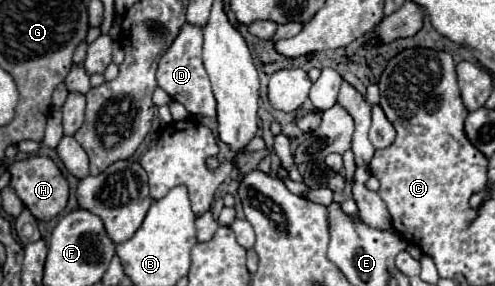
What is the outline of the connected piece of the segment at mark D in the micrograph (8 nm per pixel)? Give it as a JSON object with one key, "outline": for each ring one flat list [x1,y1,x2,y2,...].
{"outline":[[185,25,169,51,161,57,159,69,157,69,157,83,163,91,171,95,173,101,181,103,191,115,203,115,209,119,215,119,215,95,209,85,209,77,205,73,203,61,201,61,201,47,203,47,203,27]]}

